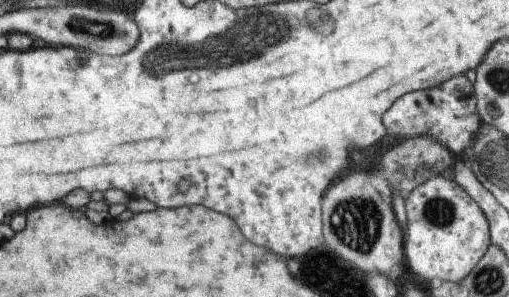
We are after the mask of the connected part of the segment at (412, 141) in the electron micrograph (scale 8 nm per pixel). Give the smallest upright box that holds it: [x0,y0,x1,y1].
[375,137,453,202]

